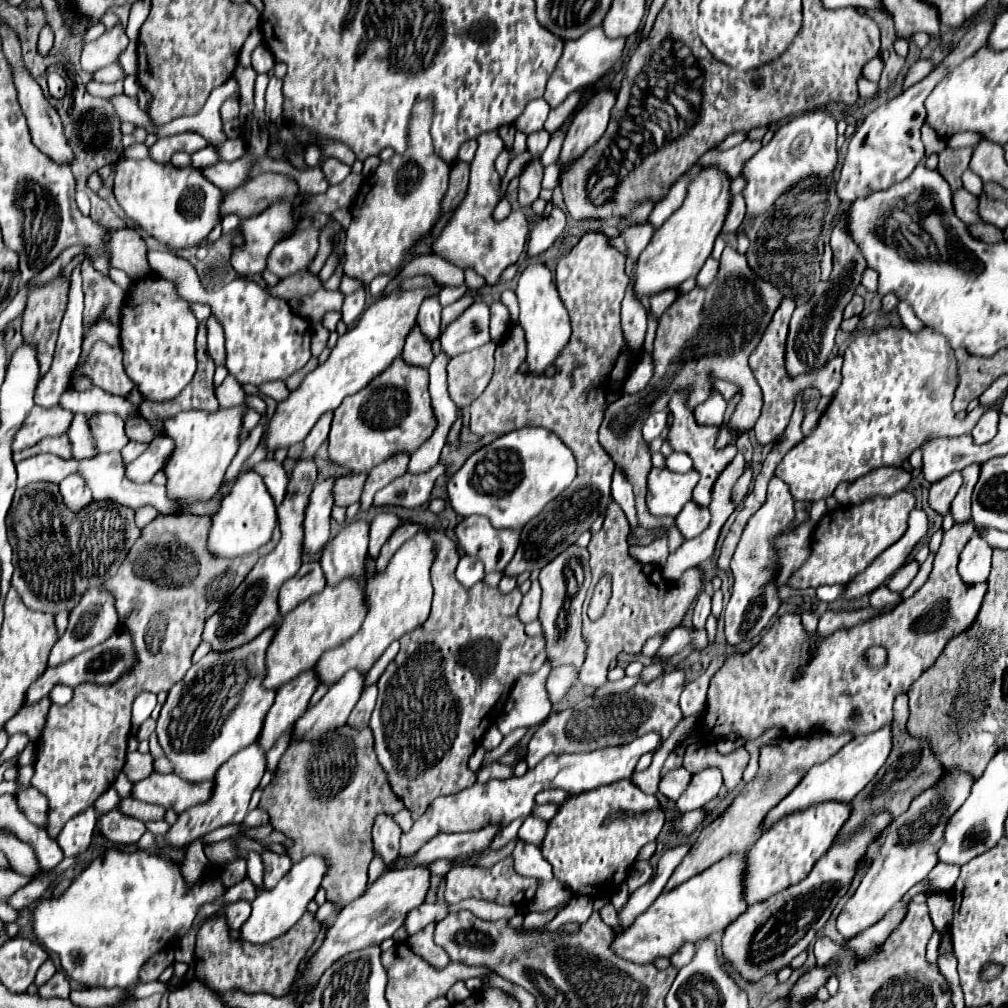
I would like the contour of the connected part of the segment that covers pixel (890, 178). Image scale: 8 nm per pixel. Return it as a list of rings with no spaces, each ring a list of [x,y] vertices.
[[[995,18],[987,22],[979,22],[967,30],[963,40],[957,44],[957,48],[951,50],[949,56],[943,58],[937,70],[933,70],[927,78],[923,78],[919,84],[911,86],[897,98],[881,104],[875,108],[859,126],[859,130],[853,134],[849,140],[847,156],[841,166],[839,180],[835,184],[835,192],[841,202],[851,204],[857,198],[865,198],[877,190],[887,190],[889,186],[905,180],[917,164],[921,164],[925,152],[923,152],[923,142],[921,142],[921,126],[925,122],[925,98],[927,94],[935,88],[935,84],[945,76],[945,70],[953,70],[959,62],[975,54],[981,46],[987,44],[987,38],[995,26]]]

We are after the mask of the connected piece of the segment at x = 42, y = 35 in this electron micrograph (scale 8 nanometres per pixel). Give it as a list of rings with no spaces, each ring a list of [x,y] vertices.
[[[45,26],[41,32],[39,32],[39,54],[47,54],[53,46],[53,32],[49,26]]]

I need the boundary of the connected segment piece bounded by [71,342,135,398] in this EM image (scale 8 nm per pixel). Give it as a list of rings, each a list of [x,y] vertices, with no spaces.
[[[95,342],[83,364],[75,366],[71,378],[75,376],[89,378],[93,386],[109,394],[127,398],[135,384],[129,378],[125,378],[121,356],[123,352],[119,346],[109,346],[107,342]]]

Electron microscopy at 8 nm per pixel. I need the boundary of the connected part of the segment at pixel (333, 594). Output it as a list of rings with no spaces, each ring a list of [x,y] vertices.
[[[347,578],[337,586],[327,584],[323,592],[309,596],[307,602],[299,604],[281,618],[277,634],[267,650],[267,678],[263,680],[263,686],[279,688],[281,684],[297,678],[301,672],[311,670],[325,650],[343,644],[361,628],[365,614],[365,584],[353,582],[353,578]]]

